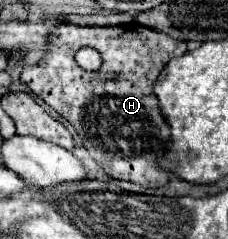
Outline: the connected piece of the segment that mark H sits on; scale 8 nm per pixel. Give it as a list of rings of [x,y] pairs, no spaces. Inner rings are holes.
[[[130,22],[124,26],[110,26],[110,28],[108,26],[82,28],[74,24],[62,24],[56,38],[52,38],[52,54],[48,54],[48,58],[42,58],[34,66],[26,66],[20,80],[76,128],[76,132],[84,142],[84,148],[110,178],[130,180],[144,188],[160,188],[166,186],[166,170],[158,166],[158,160],[162,158],[166,142],[170,138],[170,128],[160,114],[158,98],[152,92],[152,84],[158,78],[160,70],[168,64],[168,60],[182,54],[186,54],[186,42],[174,40],[168,34],[156,30],[148,30],[138,22]],[[84,46],[96,48],[100,52],[102,56],[100,70],[86,72],[76,64],[74,54]]]

